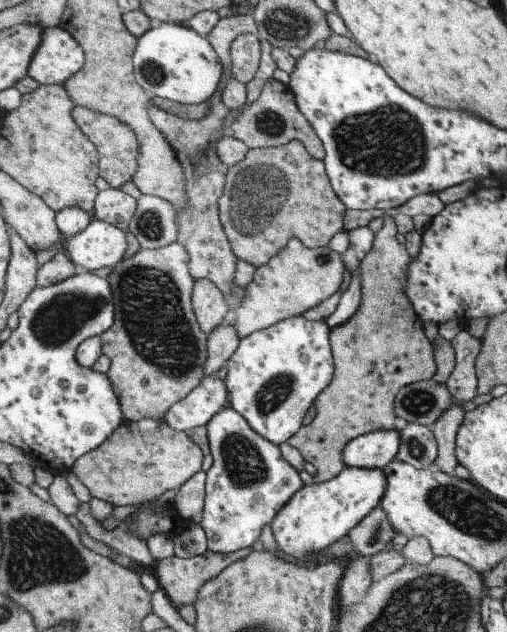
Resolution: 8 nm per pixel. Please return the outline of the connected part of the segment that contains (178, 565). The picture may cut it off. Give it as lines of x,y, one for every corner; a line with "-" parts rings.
252,547
238,550
235,553
207,551
201,556
194,556
190,559
182,559
181,557
170,553
165,556
165,558
161,558
161,560
157,561
153,568
158,576
161,588
168,594
168,597
177,608
185,605
195,606
199,591
206,582
217,578
225,569
228,569
237,561
246,559
253,551

